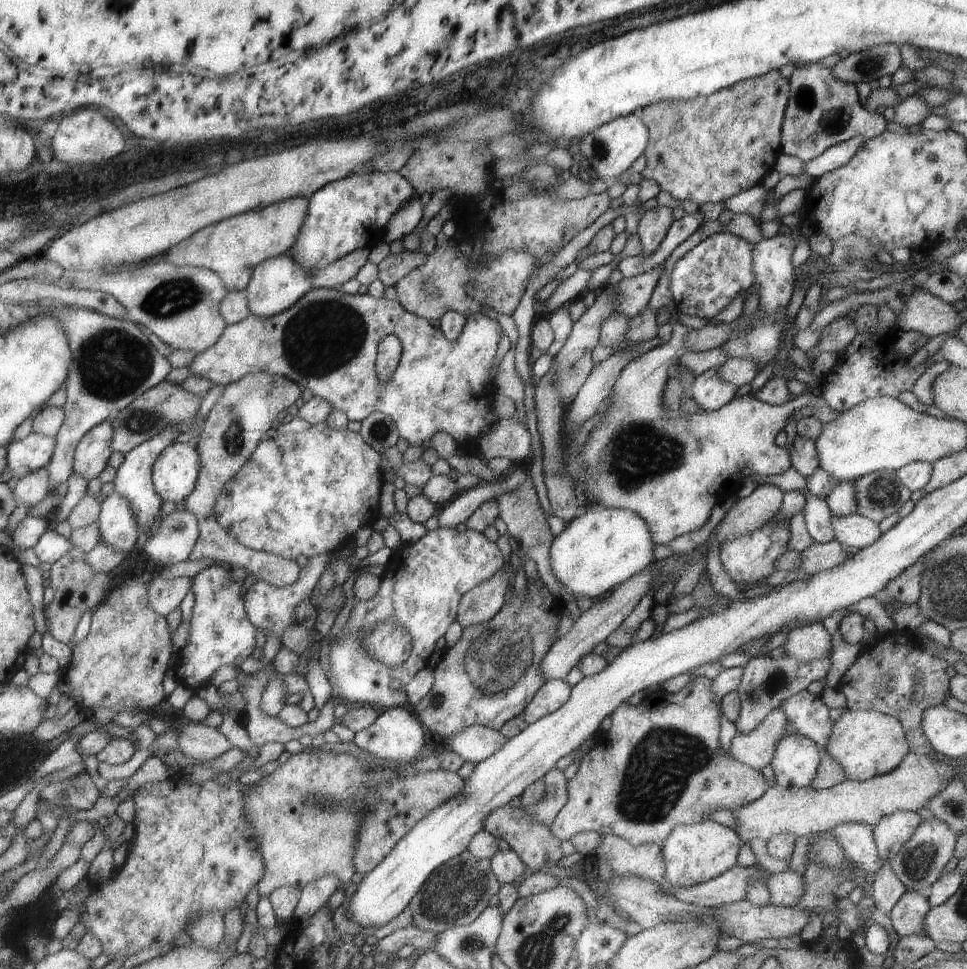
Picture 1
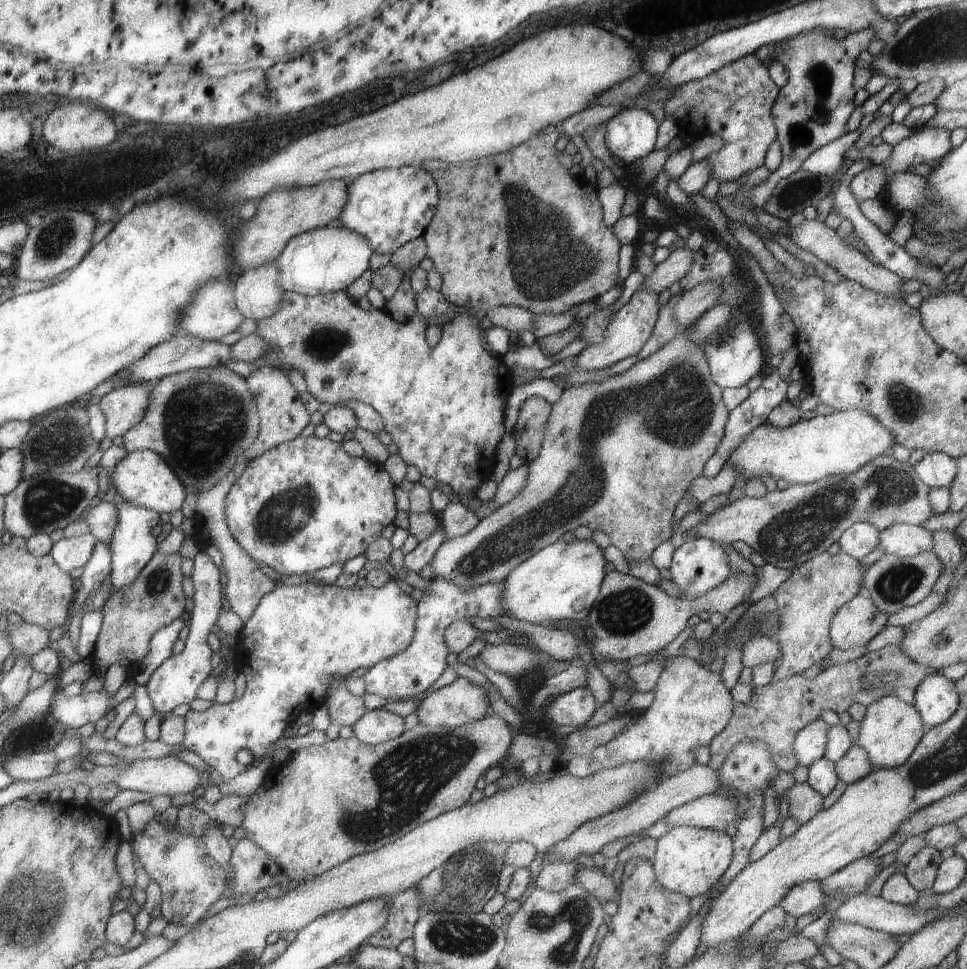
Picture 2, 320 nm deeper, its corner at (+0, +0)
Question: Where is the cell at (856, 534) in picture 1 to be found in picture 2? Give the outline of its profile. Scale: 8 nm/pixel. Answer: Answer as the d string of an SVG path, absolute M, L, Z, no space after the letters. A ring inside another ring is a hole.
M899 523L879 531L878 545L885 553L910 557L933 552L932 532L921 525Z

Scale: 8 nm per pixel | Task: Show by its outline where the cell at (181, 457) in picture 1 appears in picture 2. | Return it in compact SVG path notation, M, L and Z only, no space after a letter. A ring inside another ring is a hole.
M152 450L131 451L111 469L111 482L116 494L133 506L146 508L158 515L180 509L187 493L166 460Z

